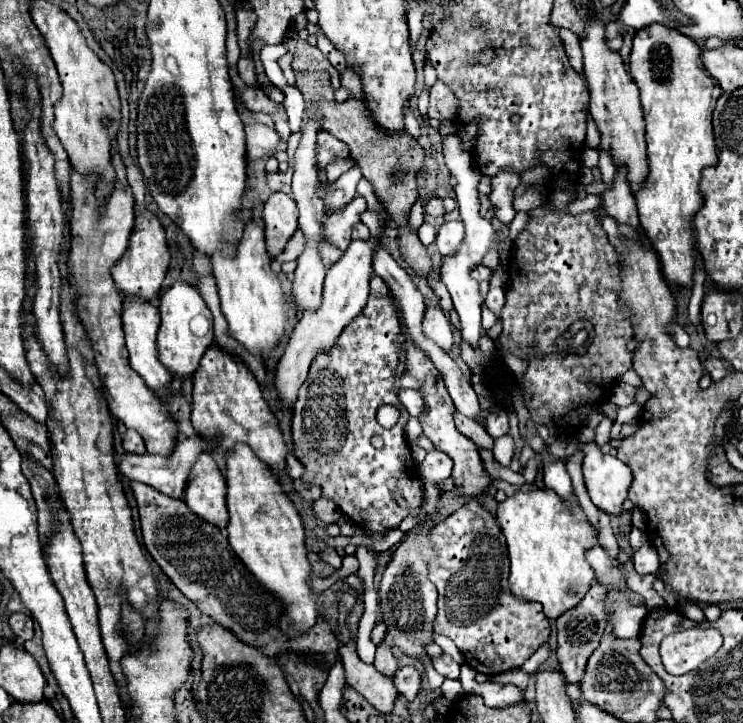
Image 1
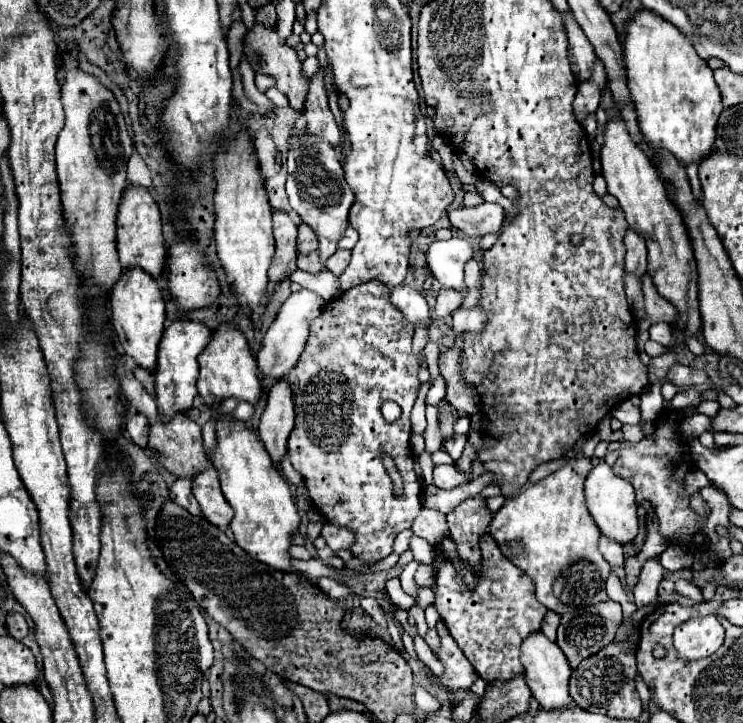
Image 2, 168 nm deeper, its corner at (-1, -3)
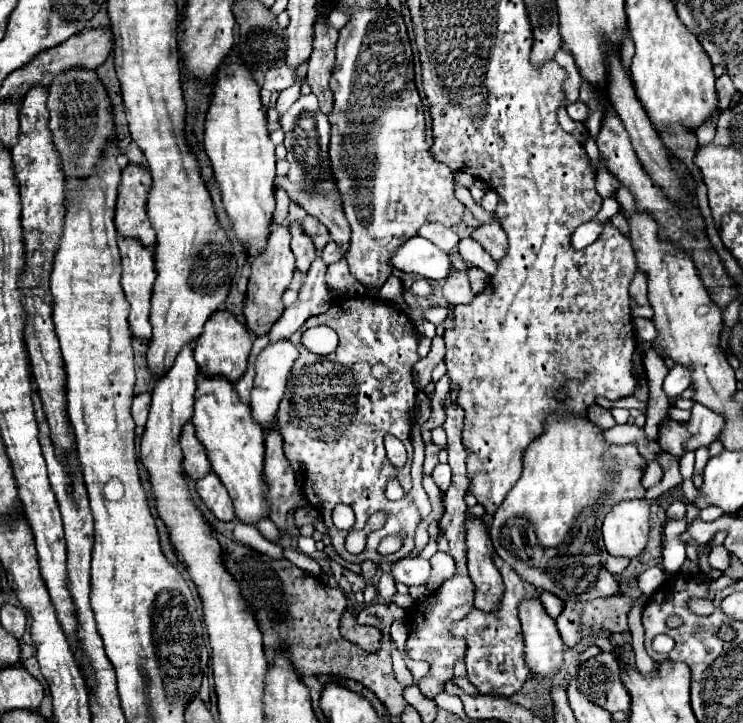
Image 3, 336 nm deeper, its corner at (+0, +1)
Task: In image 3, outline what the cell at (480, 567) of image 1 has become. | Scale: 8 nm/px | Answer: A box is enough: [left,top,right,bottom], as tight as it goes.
[452,554,540,696]

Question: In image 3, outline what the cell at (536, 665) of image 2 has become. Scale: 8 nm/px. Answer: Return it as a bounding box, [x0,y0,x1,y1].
[520,598,564,676]

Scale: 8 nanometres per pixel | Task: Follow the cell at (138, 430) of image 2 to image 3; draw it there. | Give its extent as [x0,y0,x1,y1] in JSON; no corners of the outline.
[132,392,150,426]

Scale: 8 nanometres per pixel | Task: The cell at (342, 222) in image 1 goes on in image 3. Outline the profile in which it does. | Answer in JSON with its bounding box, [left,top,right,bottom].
[326,260,366,296]

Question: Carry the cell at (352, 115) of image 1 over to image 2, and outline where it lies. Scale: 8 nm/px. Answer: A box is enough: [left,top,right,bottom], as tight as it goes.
[245,24,311,112]

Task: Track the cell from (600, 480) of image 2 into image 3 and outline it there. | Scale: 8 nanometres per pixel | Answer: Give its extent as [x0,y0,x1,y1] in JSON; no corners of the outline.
[602,500,648,558]

